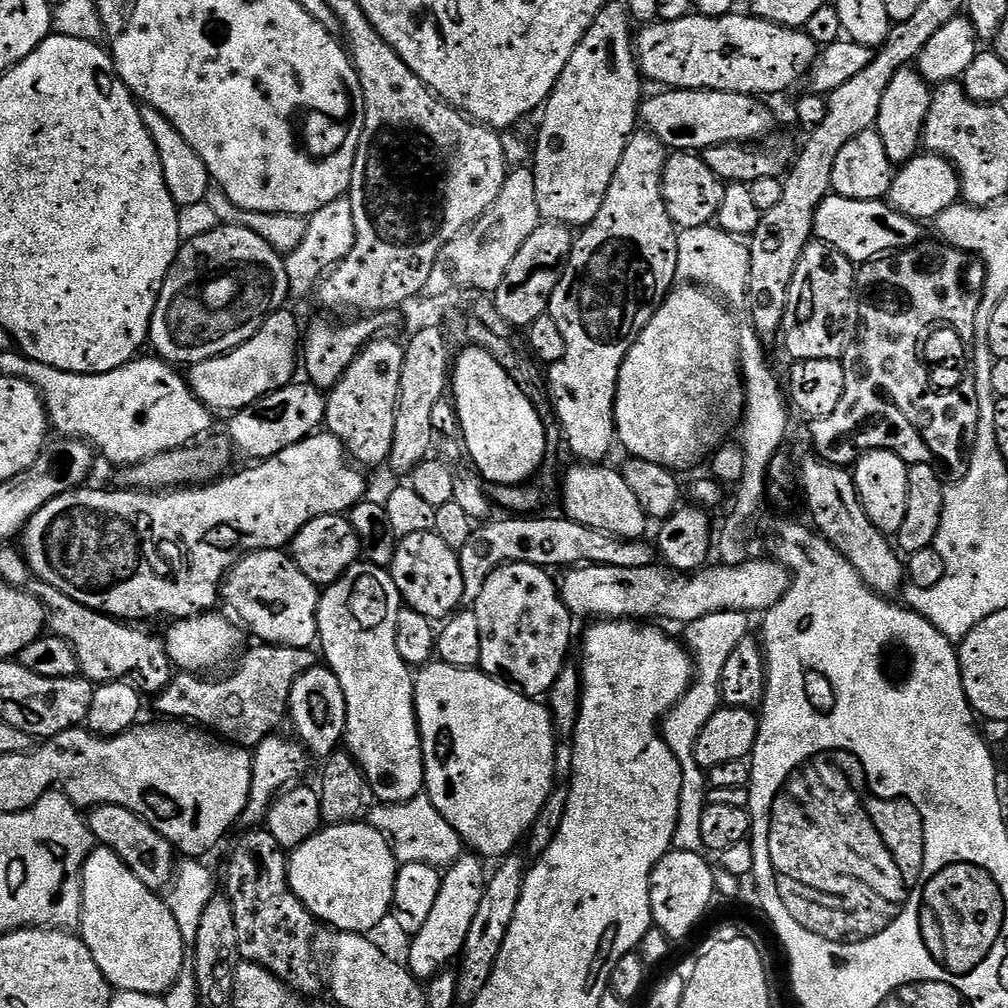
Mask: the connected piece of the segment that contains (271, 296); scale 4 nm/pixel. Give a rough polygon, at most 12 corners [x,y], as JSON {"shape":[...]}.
{"shape":[[236,260],[154,306],[173,365],[242,346],[289,299],[284,266]]}

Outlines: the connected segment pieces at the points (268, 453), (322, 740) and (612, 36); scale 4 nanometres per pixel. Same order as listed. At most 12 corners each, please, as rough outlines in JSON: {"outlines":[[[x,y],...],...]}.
{"outlines":[[[293,382],[231,417],[253,461],[313,435],[326,396]],[[327,666],[293,679],[287,715],[299,743],[328,758],[341,747],[346,702]],[[623,3],[594,18],[536,132],[545,221],[598,214],[638,128]]]}

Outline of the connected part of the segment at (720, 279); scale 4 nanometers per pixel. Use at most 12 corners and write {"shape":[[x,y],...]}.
{"shape":[[719,226],[677,235],[677,277],[725,305],[748,295],[750,254]]}

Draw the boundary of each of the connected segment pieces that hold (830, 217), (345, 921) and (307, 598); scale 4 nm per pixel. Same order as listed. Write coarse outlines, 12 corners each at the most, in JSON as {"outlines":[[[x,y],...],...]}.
{"outlines":[[[830,194],[812,231],[859,266],[921,243],[887,199]],[[367,823],[291,849],[292,892],[319,923],[368,934],[398,860]],[[283,551],[241,556],[231,615],[268,646],[313,643],[317,585]]]}

